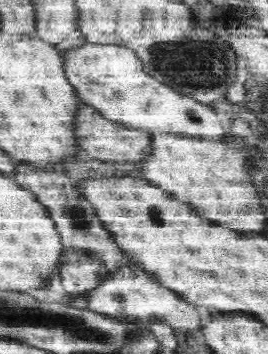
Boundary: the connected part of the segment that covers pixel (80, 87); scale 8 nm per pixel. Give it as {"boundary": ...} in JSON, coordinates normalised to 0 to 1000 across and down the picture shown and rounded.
{"boundary":[[[328,119],[287,144],[246,150],[250,215],[310,294],[362,302],[392,331],[474,359],[575,376],[638,376],[746,390],[840,381],[825,319],[802,299],[750,288],[687,257],[593,232],[549,198],[519,153],[455,127],[384,127]]]}

